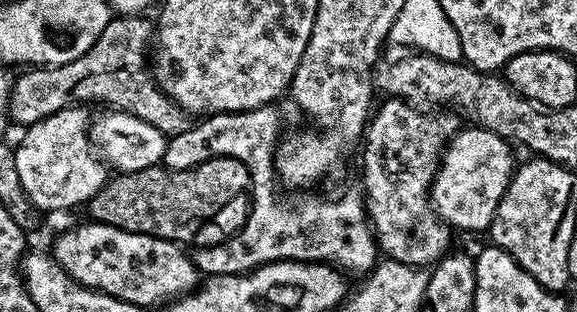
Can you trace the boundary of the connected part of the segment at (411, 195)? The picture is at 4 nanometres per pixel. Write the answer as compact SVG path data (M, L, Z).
M398 99L384 102L368 120L361 141L361 193L365 198L367 220L371 222L376 246L382 252L384 249L390 260L416 267L431 267L446 257L452 248L452 230L435 212L430 192L435 174L439 172L441 154L448 141L459 132L461 121L451 111L424 111Z

